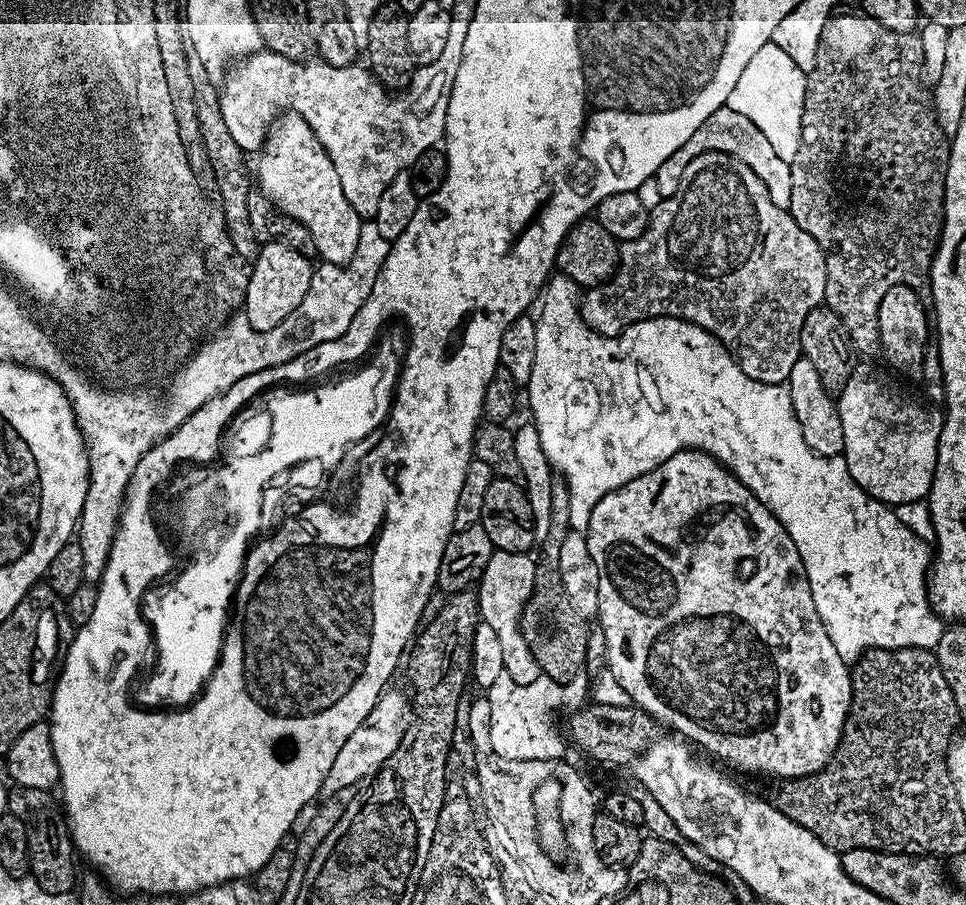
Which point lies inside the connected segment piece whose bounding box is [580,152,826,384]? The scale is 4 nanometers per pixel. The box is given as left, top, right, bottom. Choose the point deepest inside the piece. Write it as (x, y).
(719, 253)

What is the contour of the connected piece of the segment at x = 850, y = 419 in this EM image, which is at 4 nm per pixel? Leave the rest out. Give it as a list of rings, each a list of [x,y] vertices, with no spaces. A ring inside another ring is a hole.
[[[860,370],[853,371],[850,382],[846,382],[846,386],[838,394],[844,439],[842,455],[846,460],[846,466],[849,467],[854,482],[866,494],[889,506],[925,499],[934,482],[944,414],[939,407],[929,406],[923,399],[920,400],[915,400],[910,393],[887,384],[882,377],[875,376],[872,372],[860,372]]]

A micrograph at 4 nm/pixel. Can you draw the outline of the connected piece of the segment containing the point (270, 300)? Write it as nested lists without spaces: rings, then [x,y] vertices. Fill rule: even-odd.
[[[268,242],[261,247],[255,263],[248,273],[245,310],[250,326],[259,332],[274,330],[278,322],[282,322],[306,298],[310,290],[310,282],[314,271],[313,261],[285,244]]]

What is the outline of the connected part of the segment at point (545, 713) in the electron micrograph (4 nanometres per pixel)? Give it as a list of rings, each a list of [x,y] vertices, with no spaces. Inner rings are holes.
[[[585,669],[567,682],[540,673],[534,682],[528,684],[516,683],[503,672],[486,692],[486,699],[491,704],[490,742],[494,752],[502,758],[516,761],[561,761],[565,757],[566,746],[552,722],[552,714],[568,706],[581,707],[589,690],[590,676]]]

